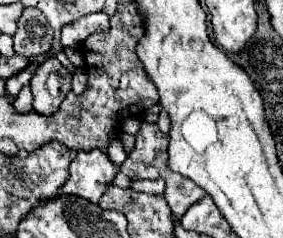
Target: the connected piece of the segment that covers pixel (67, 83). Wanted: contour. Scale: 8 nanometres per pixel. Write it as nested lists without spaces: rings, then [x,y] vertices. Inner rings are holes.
[[[47,57],[31,77],[31,91],[33,109],[41,115],[53,115],[71,91],[71,73],[55,57]],[[55,71],[59,73],[59,83],[51,83],[49,79]]]

